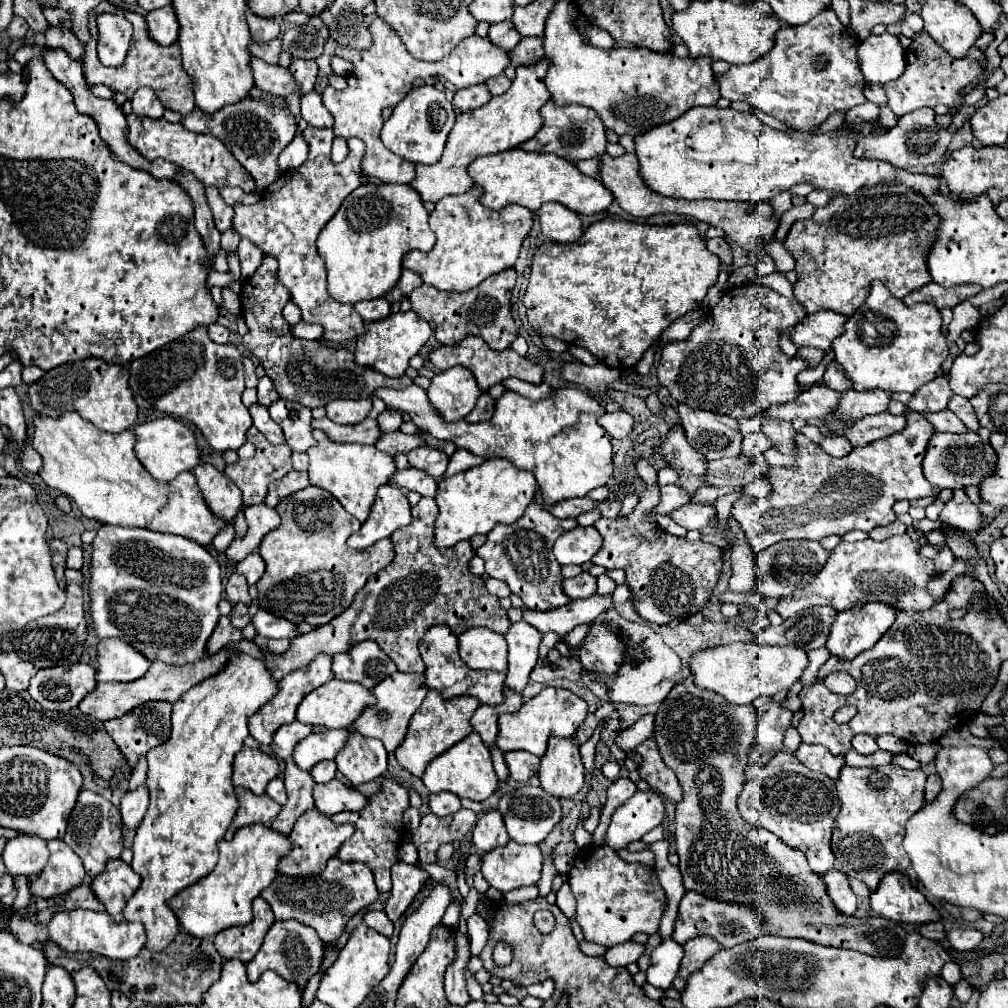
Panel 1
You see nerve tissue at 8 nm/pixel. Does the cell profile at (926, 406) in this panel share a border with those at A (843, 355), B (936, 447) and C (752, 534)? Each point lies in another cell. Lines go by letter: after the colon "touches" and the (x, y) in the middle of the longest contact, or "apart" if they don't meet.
A: touches (926, 382)
B: apart
C: touches (915, 412)

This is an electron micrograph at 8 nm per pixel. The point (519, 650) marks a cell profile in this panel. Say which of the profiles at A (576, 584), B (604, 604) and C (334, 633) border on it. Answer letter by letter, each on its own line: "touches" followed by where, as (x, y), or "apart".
A: apart
B: touches (533, 626)
C: touches (508, 630)

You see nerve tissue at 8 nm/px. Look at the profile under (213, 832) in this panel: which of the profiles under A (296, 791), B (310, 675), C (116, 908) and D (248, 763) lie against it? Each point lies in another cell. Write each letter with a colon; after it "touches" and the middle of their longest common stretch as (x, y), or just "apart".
A: apart
B: touches (261, 707)
C: touches (134, 892)
D: touches (232, 767)

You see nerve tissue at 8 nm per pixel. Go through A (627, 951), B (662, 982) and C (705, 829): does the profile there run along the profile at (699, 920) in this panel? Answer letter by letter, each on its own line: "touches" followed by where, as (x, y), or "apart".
A: apart
B: touches (676, 942)
C: touches (733, 901)

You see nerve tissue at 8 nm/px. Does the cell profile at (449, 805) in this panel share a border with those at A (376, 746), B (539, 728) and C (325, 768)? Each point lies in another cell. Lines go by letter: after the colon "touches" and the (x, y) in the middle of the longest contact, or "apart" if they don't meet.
A: apart
B: apart
C: apart

